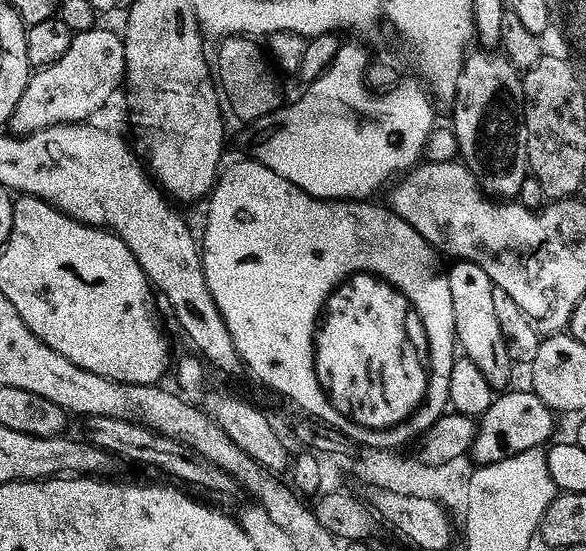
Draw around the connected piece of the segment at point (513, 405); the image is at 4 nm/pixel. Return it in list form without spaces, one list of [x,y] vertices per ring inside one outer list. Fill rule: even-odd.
[[[506,390],[494,398],[491,409],[480,416],[477,439],[473,443],[471,459],[478,468],[490,467],[492,463],[502,463],[511,457],[519,457],[528,451],[544,448],[550,442],[557,423],[555,413],[532,390]]]

